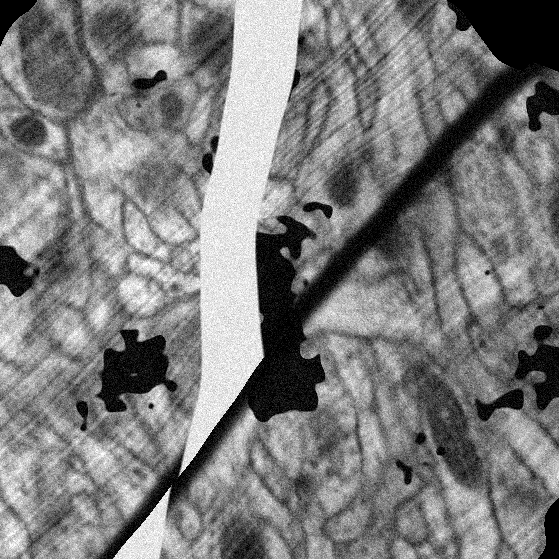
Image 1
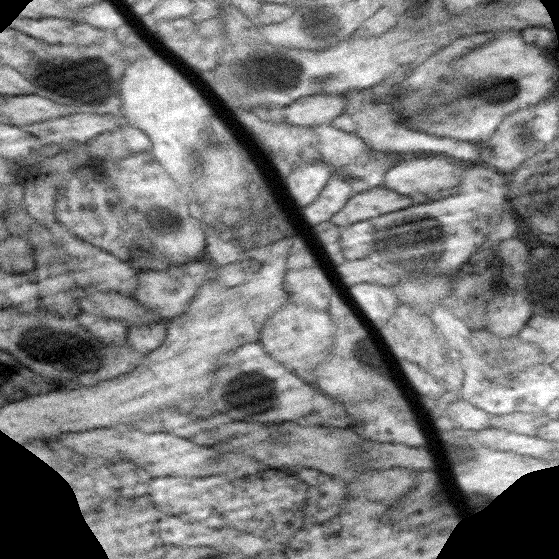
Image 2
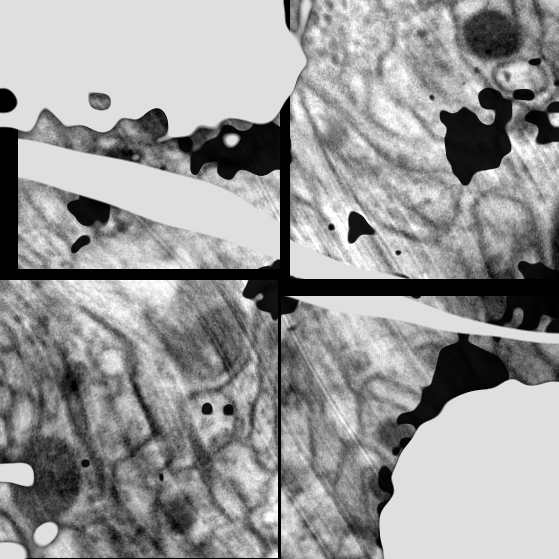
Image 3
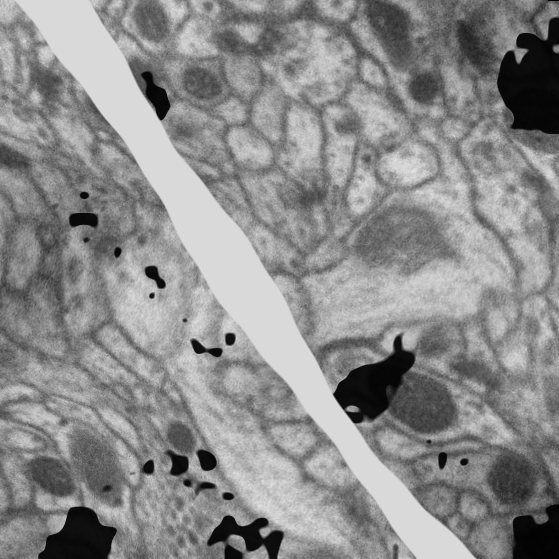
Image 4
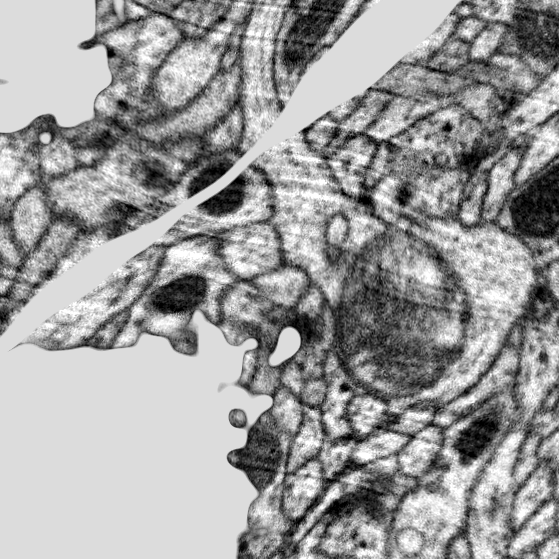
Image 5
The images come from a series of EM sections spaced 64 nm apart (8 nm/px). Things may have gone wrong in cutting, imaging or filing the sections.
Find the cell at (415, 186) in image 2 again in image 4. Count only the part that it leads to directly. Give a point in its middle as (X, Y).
(383, 124)

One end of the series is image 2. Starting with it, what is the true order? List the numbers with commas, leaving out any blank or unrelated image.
2, 5, 1, 3, 4

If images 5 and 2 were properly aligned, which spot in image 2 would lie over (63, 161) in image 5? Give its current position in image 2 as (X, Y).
(327, 483)

